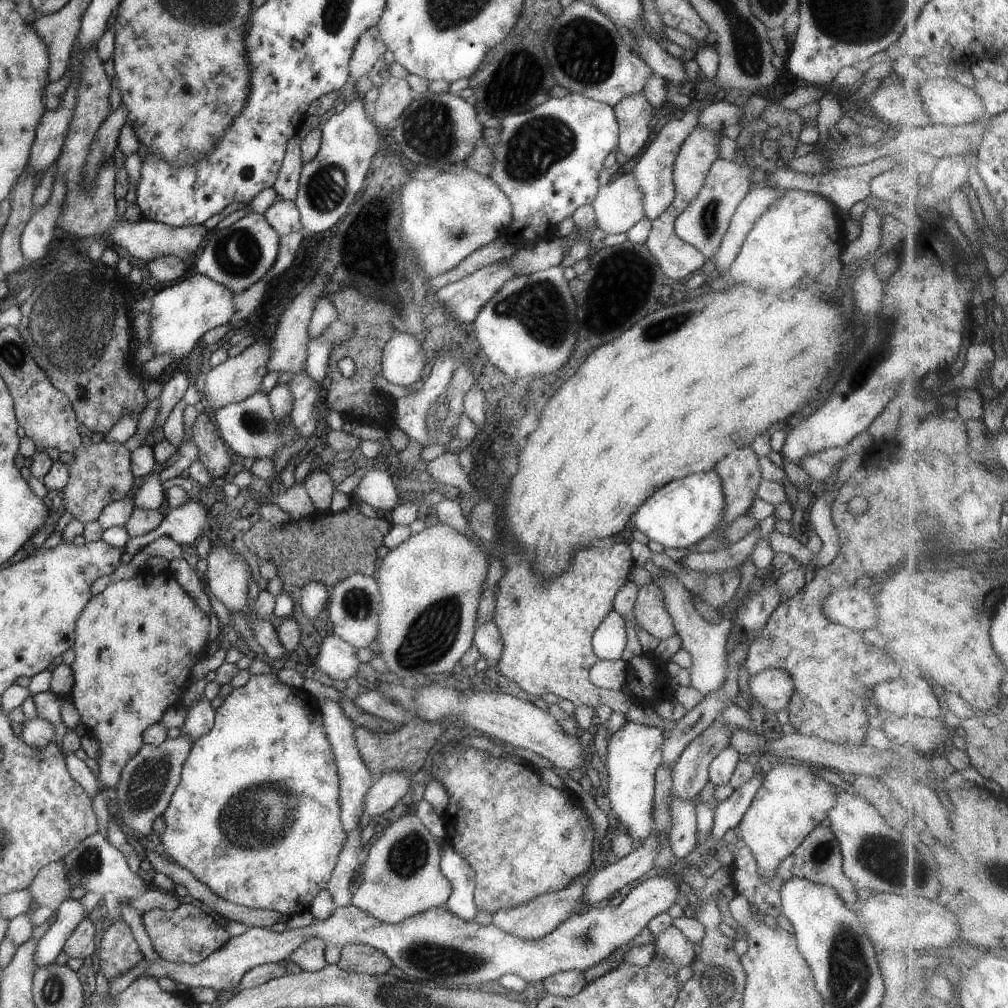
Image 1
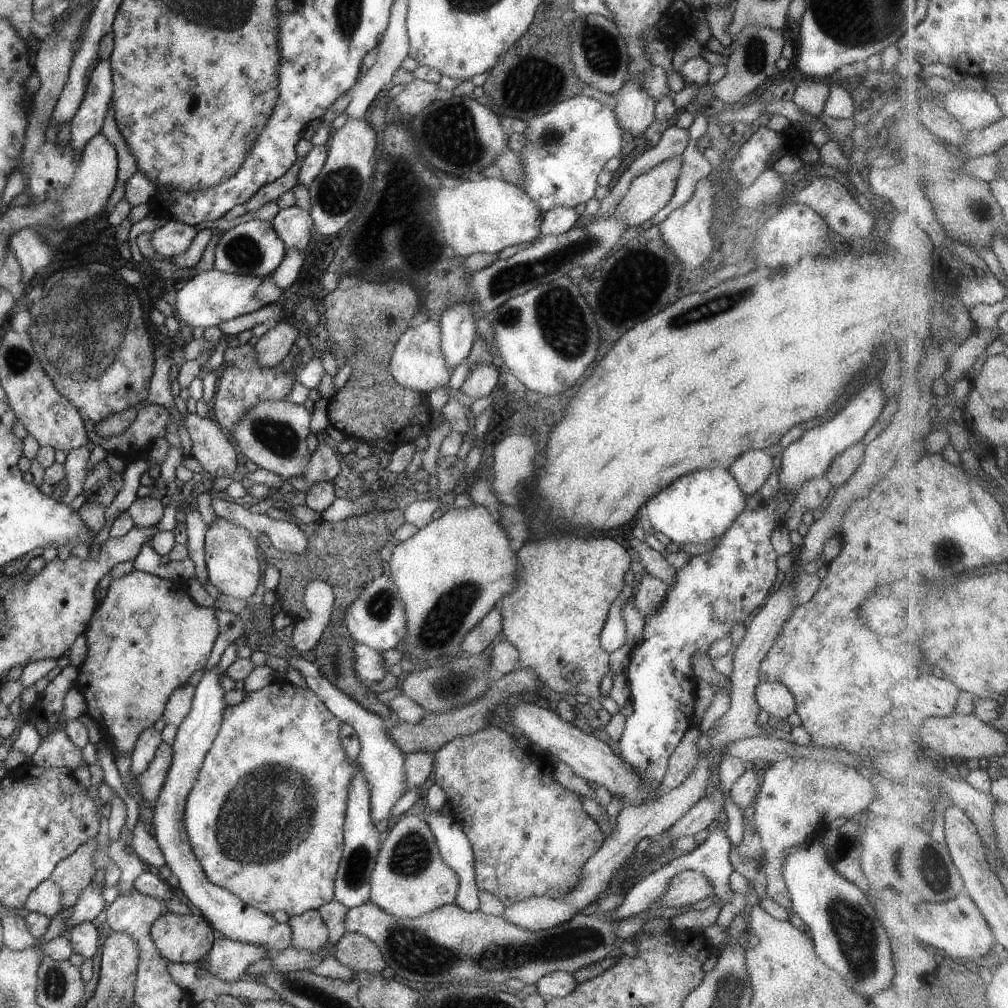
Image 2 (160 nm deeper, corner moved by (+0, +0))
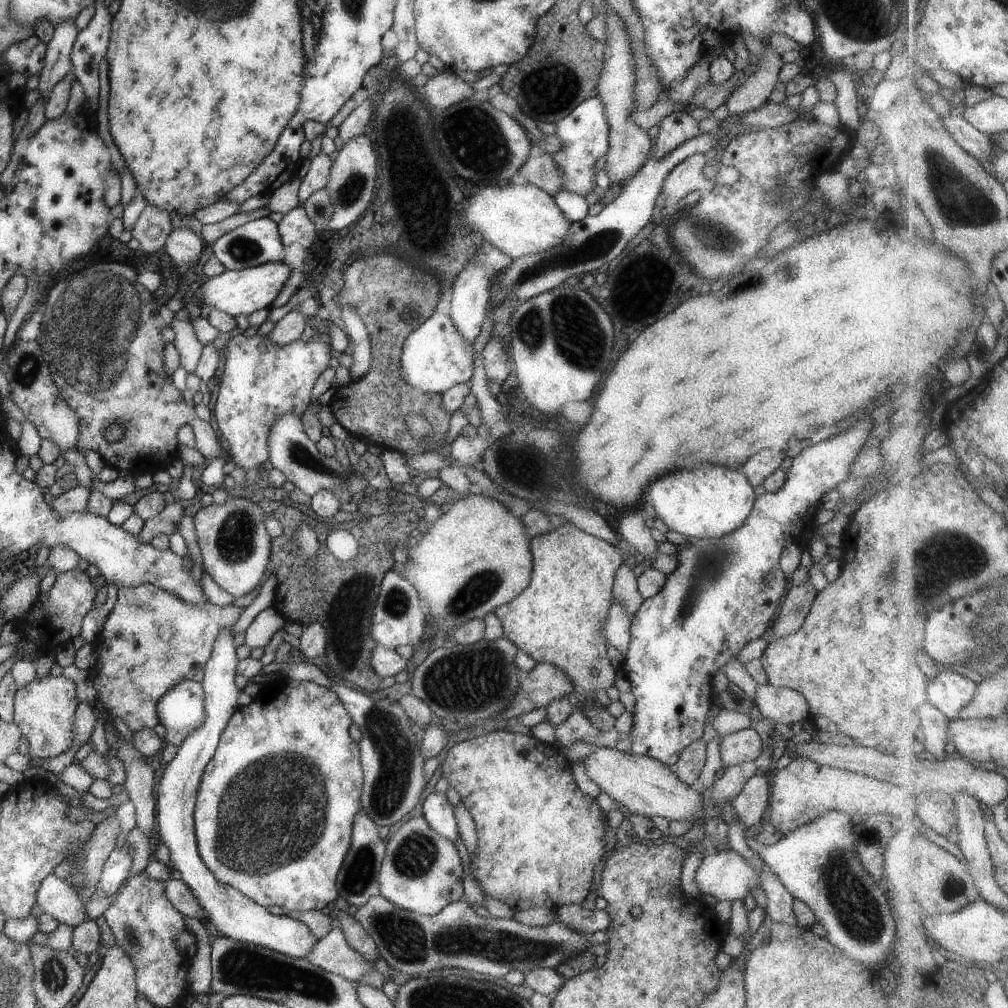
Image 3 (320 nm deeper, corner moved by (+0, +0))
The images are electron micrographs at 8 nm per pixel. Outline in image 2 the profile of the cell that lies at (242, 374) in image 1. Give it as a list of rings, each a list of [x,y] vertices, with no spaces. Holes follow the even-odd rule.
[[[287,319],[277,321],[252,346],[256,352],[257,364],[262,367],[270,367],[280,363],[290,352],[297,338],[297,329]]]

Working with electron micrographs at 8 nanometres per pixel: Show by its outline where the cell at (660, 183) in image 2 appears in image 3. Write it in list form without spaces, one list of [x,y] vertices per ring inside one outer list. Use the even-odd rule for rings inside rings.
[[[695,153],[679,161],[662,180],[660,193],[664,199],[672,202],[687,196],[693,190],[701,193],[712,191],[716,184],[706,179],[701,171],[705,163],[703,153]]]

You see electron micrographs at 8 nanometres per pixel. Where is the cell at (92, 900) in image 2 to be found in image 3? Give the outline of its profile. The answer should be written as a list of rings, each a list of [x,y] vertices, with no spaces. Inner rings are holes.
[[[126,843],[115,847],[103,863],[94,896],[110,897],[115,893],[126,880],[133,859],[132,849]]]

